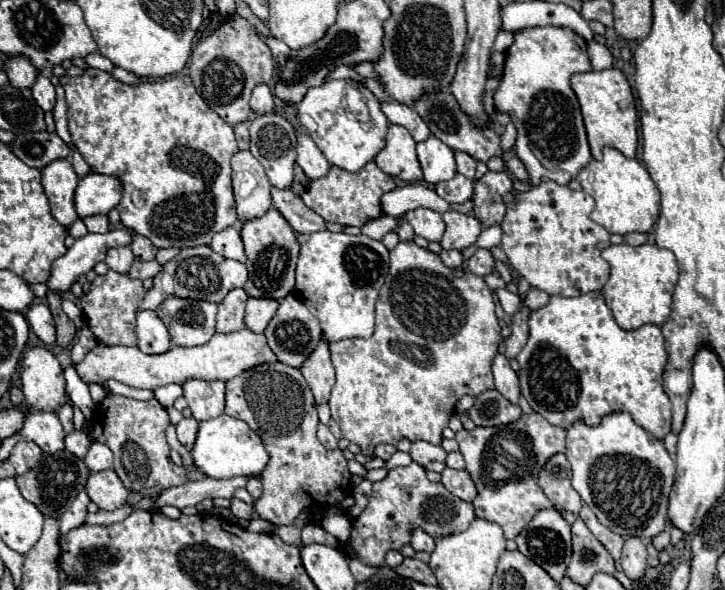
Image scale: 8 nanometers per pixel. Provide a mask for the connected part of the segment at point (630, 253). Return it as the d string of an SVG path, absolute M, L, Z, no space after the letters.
M611 244L601 252L601 256L611 266L609 280L603 286L603 296L613 312L615 322L625 330L635 330L643 324L661 326L671 314L671 296L679 276L675 254L655 244L643 244L643 246Z

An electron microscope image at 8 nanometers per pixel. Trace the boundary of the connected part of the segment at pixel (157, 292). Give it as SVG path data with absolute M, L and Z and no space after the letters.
M195 246L195 248L185 248L175 260L169 260L161 274L153 280L153 288L147 290L147 296L141 304L141 310L147 308L157 308L167 296L177 296L177 298L191 298L191 300L207 300L213 304L219 304L231 290L243 288L247 282L247 268L245 264L237 260L229 260L217 252L211 250L211 246Z

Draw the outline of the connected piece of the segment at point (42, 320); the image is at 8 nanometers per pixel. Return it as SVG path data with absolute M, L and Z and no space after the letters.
M35 302L29 306L27 322L29 322L31 330L45 344L55 344L55 324L53 324L53 316L49 312L49 306L45 302Z

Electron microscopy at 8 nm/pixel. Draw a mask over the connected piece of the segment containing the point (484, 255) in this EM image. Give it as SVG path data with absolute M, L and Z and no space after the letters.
M477 248L477 252L469 258L467 262L469 270L477 276L487 276L493 272L493 256L491 256L491 250L487 248Z

